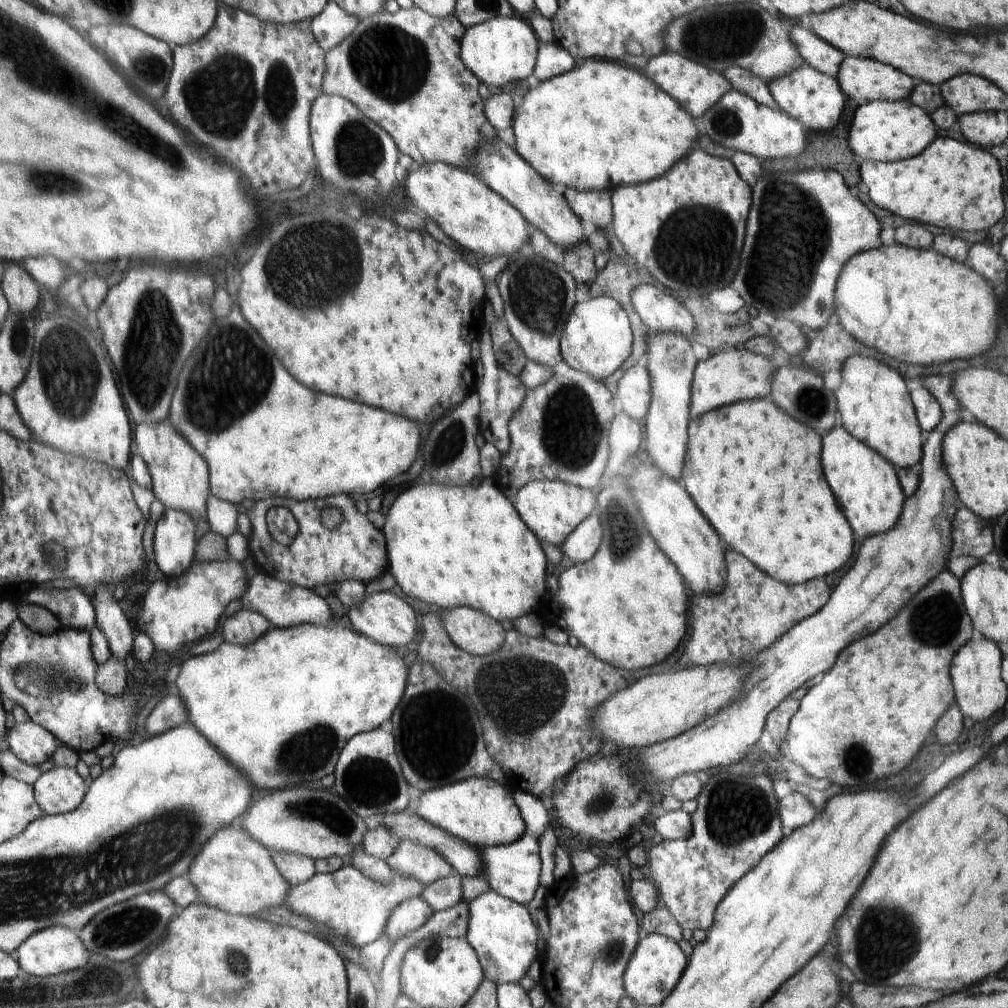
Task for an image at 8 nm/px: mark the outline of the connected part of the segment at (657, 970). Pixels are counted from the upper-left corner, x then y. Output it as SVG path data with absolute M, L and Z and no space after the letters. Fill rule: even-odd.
M662 934L641 935L641 940L624 970L622 984L625 994L640 1006L659 1006L674 992L676 984L688 966L688 958L682 954L680 946Z

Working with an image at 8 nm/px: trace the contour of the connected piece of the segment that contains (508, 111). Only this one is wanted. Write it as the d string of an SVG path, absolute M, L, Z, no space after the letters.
M503 90L498 94L491 94L487 101L487 118L492 127L498 132L498 136L512 148L514 148L514 134L512 130L512 118L516 98L510 92Z

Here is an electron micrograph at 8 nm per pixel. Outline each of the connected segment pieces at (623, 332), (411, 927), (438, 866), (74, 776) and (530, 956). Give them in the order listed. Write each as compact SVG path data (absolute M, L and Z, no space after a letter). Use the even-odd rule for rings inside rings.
M596 296L588 302L578 302L575 304L570 317L562 332L559 348L563 359L564 368L580 370L585 374L590 374L595 380L604 381L623 370L626 358L630 356L633 344L633 333L631 330L630 320L622 306L610 296Z
M420 896L410 898L392 913L391 922L383 935L398 941L408 933L418 930L420 926L424 926L434 913L432 906L428 906L428 902L424 902L424 898L420 898Z
M404 840L398 850L385 862L390 864L394 873L402 874L406 878L414 878L424 885L430 885L440 878L447 878L452 870L450 862L439 851L418 844L414 840Z
M56 767L44 772L33 785L36 803L45 815L72 813L87 795L84 780L75 769Z
M488 890L470 902L468 932L464 937L475 948L479 962L490 982L518 984L530 966L538 960L538 930L527 906Z

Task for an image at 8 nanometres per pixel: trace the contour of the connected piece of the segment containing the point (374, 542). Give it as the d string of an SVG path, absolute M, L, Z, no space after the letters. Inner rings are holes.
M340 494L340 496L332 496L327 498L316 498L316 500L296 501L290 498L268 498L256 501L254 508L247 513L252 524L252 538L249 542L248 556L254 560L259 560L264 567L260 573L269 573L275 578L282 579L283 582L296 584L303 588L316 588L318 586L332 586L338 582L342 582L344 578L356 578L362 580L365 584L376 582L377 579L384 578L385 574L391 570L391 562L388 559L388 536L384 534L384 530L376 527L374 523L368 519L364 510L360 510L360 502L356 502L356 498L352 498L352 494ZM276 507L285 507L294 514L296 522L298 522L298 536L290 546L276 543L269 535L267 527L268 511ZM326 508L338 508L342 512L342 522L334 528L328 530L321 522L321 512Z

